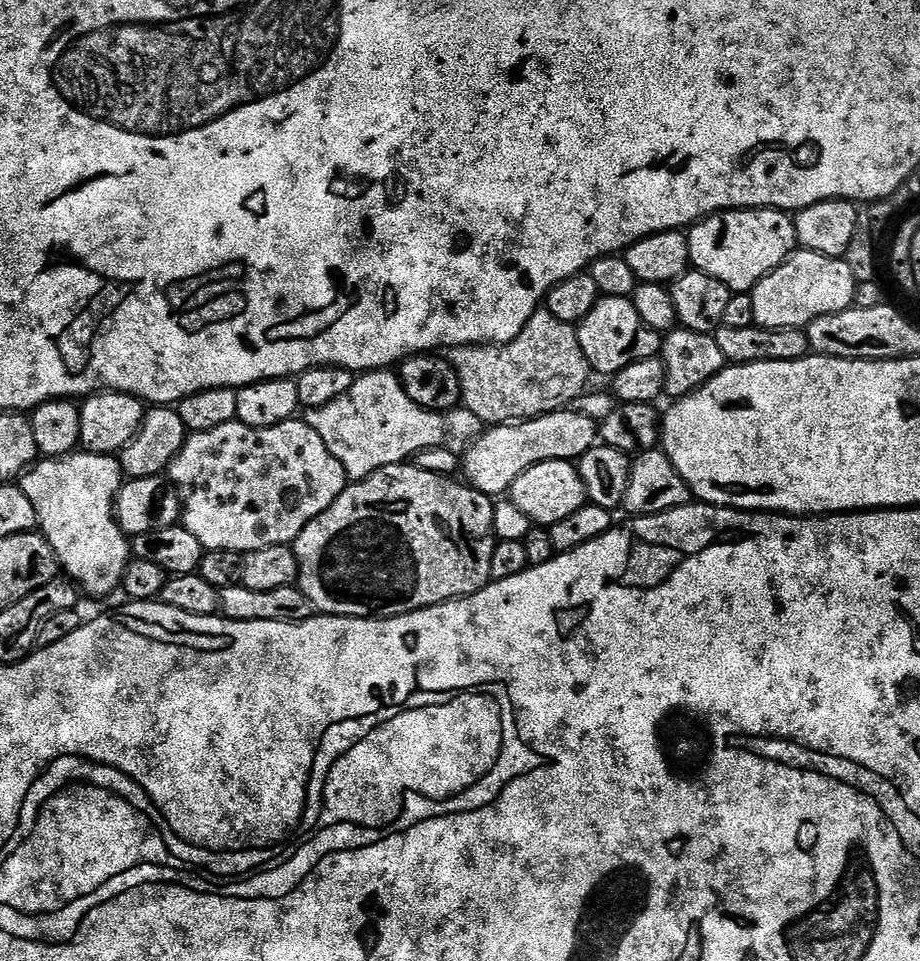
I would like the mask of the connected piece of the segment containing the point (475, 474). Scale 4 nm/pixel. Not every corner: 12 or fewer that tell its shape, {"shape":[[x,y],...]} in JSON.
{"shape":[[575,410],[489,427],[464,453],[500,498],[530,466],[576,462],[597,421]]}

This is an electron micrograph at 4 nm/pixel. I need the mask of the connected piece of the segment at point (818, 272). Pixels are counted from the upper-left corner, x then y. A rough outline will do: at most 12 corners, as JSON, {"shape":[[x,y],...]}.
{"shape":[[797,250],[752,289],[761,328],[853,307],[847,259]]}

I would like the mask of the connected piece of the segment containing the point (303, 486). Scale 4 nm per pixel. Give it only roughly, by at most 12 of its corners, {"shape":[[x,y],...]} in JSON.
{"shape":[[307,422],[193,432],[169,466],[209,552],[291,545],[344,493]]}

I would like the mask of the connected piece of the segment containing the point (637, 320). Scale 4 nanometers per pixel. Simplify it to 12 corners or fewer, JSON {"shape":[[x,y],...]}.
{"shape":[[605,296],[576,329],[605,378],[660,354],[629,298]]}

